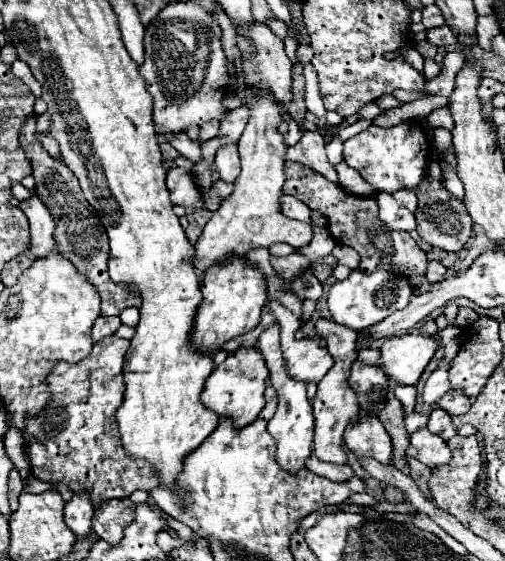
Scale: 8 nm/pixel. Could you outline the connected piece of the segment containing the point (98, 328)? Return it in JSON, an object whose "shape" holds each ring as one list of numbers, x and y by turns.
{"shape":[[100,316,96,322,94,322,94,328,92,328,92,340,94,342,100,342,102,338,106,336,112,336,118,328,120,328,120,318,118,316,112,316,112,318,106,318,106,316]]}

